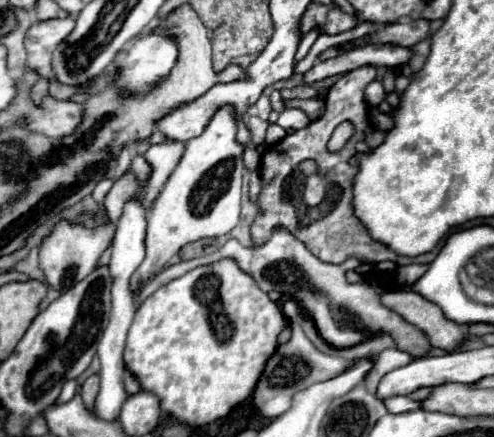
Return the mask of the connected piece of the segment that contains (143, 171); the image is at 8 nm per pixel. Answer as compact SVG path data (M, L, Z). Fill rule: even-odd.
M135 156L129 168L139 178L139 182L145 182L147 180L147 162L143 162L143 156Z

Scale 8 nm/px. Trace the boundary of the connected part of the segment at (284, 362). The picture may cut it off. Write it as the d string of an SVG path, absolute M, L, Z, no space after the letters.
M287 300L281 310L289 322L291 338L277 346L273 356L267 360L265 370L261 374L261 380L257 382L257 388L255 388L255 406L261 412L261 416L265 416L265 418L277 418L279 414L287 412L291 408L293 396L299 390L305 390L307 386L313 386L317 382L331 380L331 378L347 372L349 366L353 364L353 360L323 354L311 344L311 340L305 336L301 324L299 324L299 306L293 300Z

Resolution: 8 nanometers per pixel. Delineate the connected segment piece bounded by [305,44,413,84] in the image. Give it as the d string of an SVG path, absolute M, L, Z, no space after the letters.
M365 44L353 50L347 50L343 54L339 54L337 58L325 60L325 62L317 62L307 74L305 74L305 84L311 84L315 80L323 80L327 76L335 76L335 74L345 74L349 70L361 68L361 66L383 66L383 68L391 68L397 70L405 64L409 64L413 56L411 48L405 46L395 46L395 44Z

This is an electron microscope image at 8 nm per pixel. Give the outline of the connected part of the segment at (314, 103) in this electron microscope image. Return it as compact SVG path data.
M293 98L293 100L285 100L285 108L301 108L309 114L311 120L319 118L319 114L323 114L325 110L325 102L323 100L299 100L299 98Z

